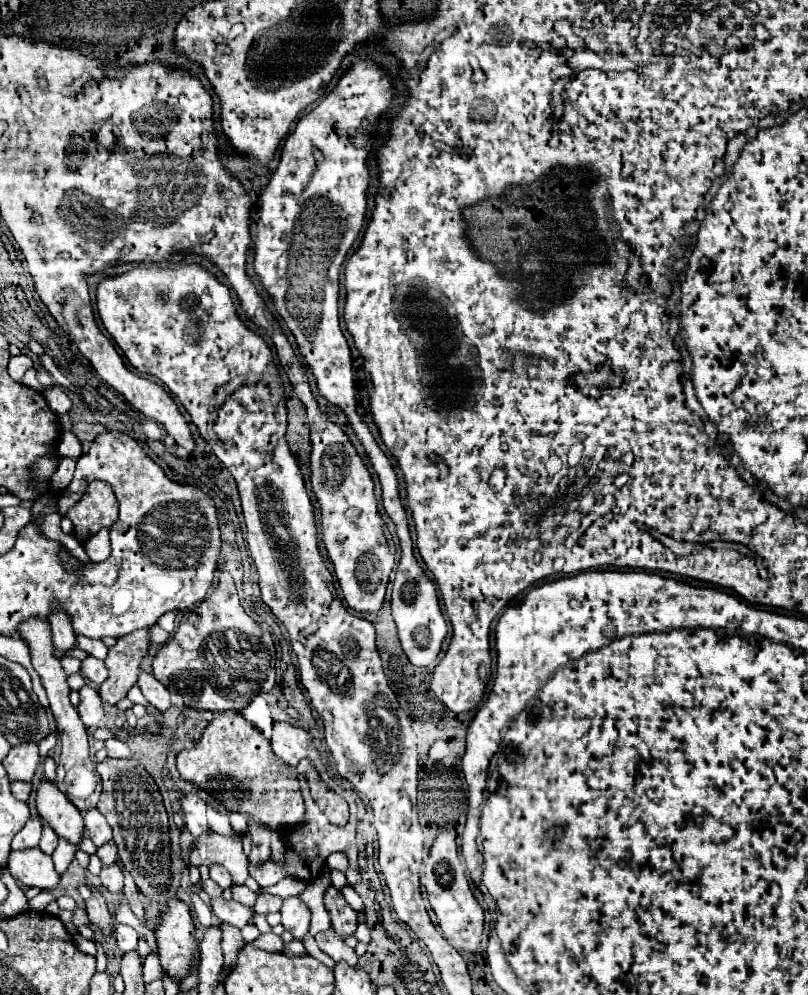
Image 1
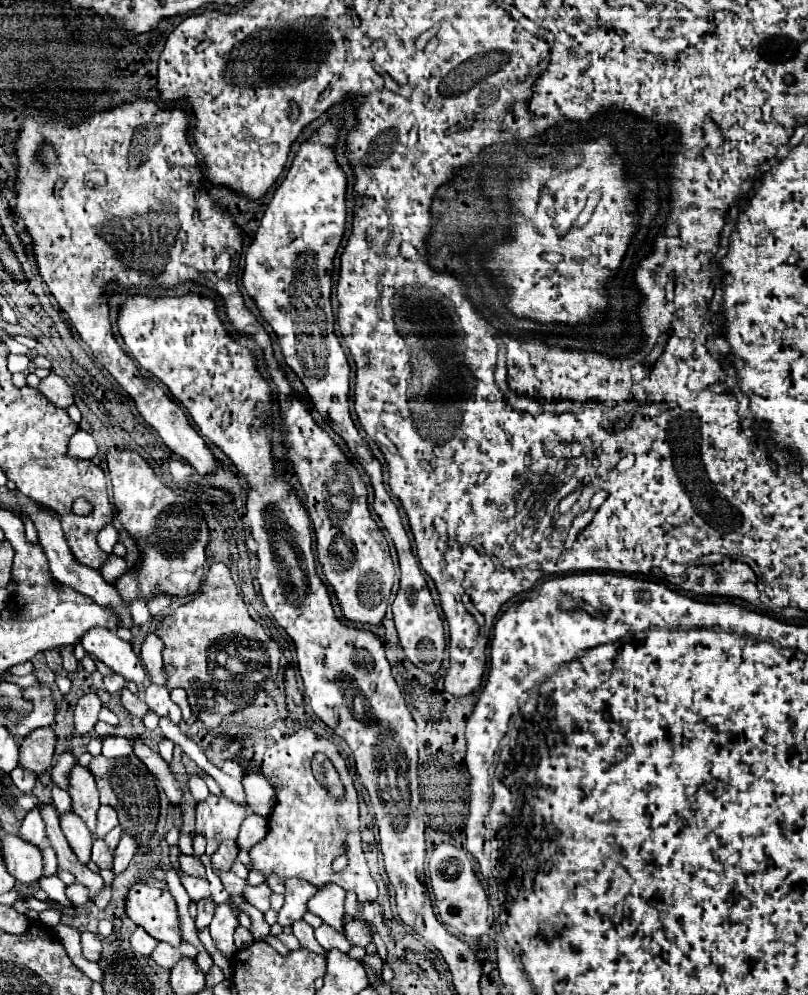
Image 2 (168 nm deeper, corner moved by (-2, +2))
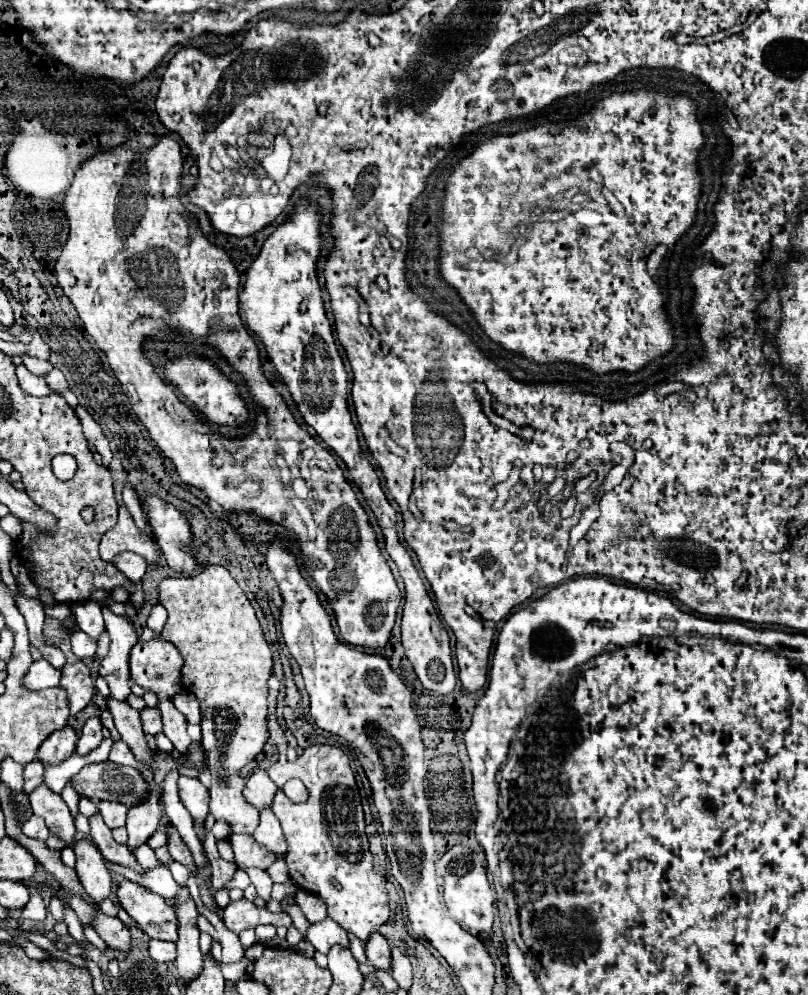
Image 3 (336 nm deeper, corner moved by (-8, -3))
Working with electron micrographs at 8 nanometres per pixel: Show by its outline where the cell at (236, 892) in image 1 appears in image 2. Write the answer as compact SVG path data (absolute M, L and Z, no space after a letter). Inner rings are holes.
M218 871L222 883L224 883L224 889L230 893L230 895L238 895L244 891L246 887L246 881L244 879L238 879L232 871Z

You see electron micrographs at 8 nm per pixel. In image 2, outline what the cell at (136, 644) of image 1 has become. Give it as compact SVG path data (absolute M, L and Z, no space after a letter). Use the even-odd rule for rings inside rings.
M122 689L122 705L126 707L126 711L138 719L142 719L148 713L148 705L134 693L130 693L128 689Z

